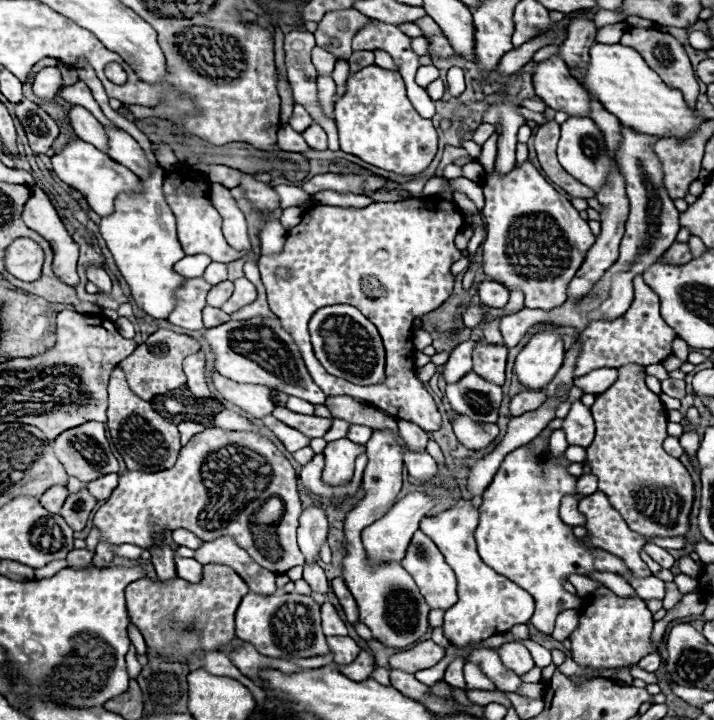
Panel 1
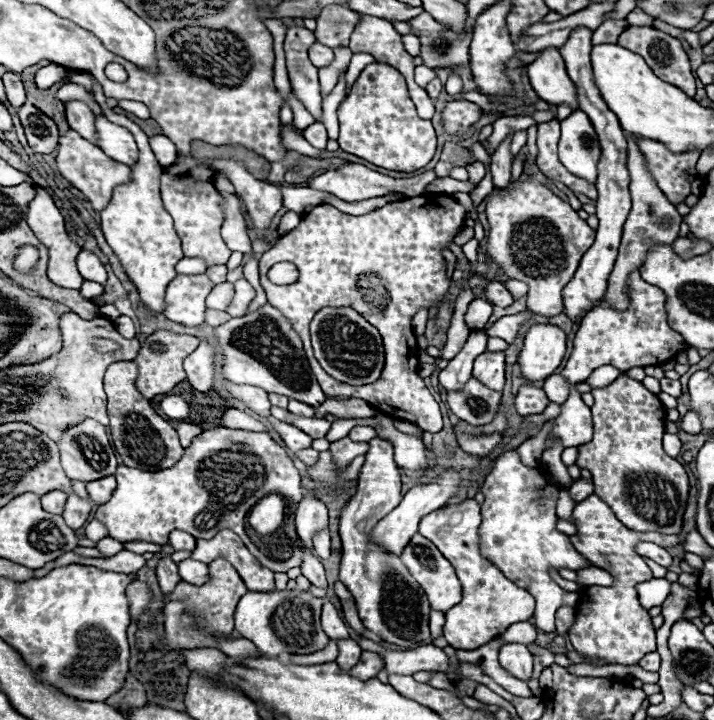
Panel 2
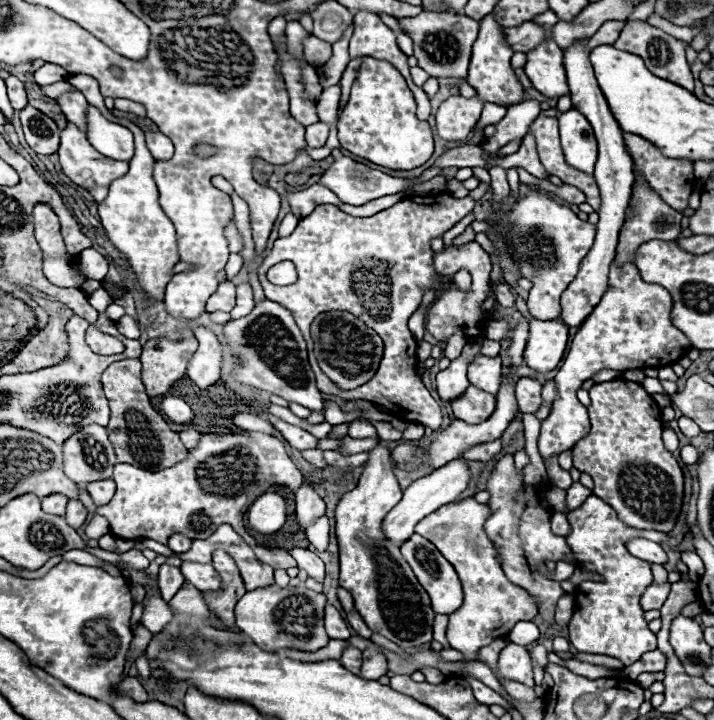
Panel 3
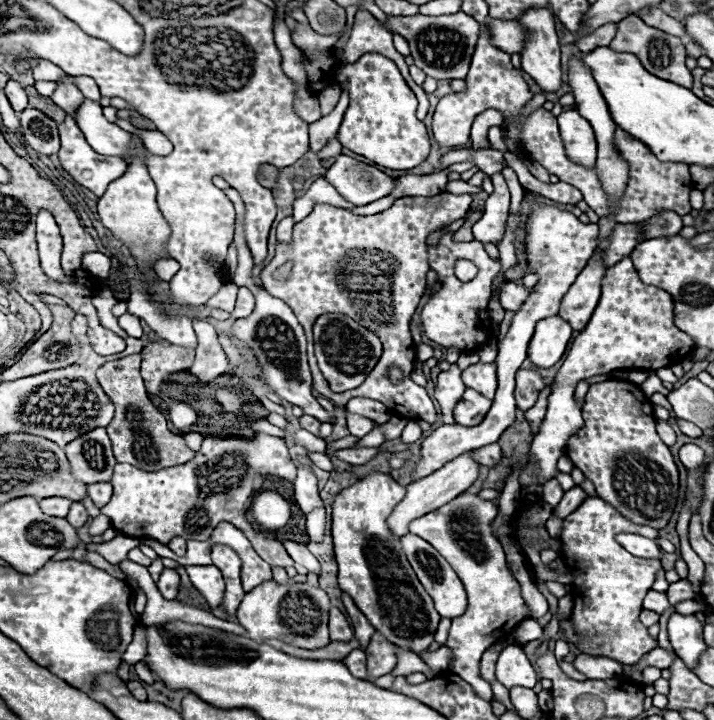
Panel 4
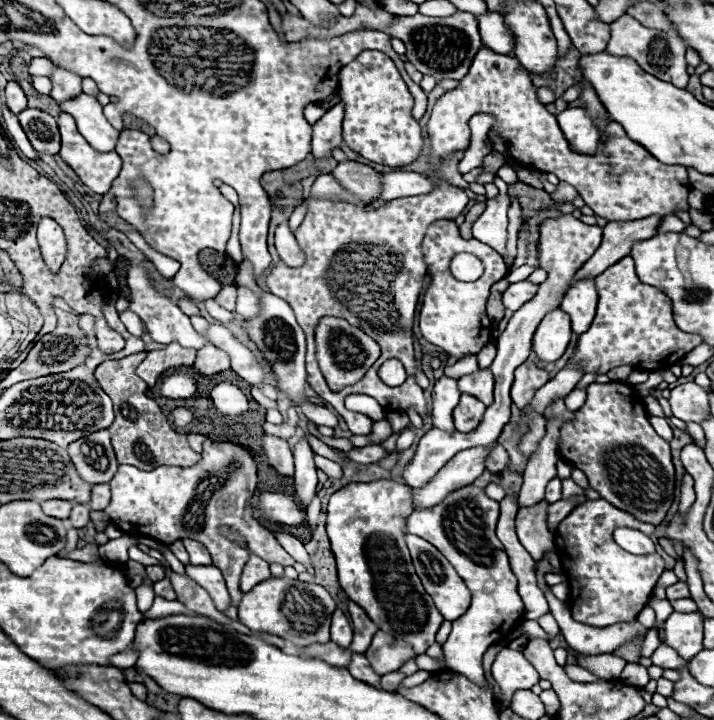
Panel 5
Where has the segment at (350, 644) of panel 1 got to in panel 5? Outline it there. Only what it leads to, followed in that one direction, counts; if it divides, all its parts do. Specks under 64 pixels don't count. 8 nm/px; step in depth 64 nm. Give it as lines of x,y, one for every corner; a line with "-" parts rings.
352,654
352,660
350,660
348,670
350,670
350,674
352,674
356,680
368,682
368,684
372,684
372,686
378,686
378,682
380,682
380,676
374,674
374,670
370,668
370,662
366,660
364,654

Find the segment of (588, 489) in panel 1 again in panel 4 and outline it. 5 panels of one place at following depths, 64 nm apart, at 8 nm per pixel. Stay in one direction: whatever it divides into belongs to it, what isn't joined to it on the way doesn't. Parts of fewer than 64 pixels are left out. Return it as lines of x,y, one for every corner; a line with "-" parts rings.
574,486
574,490
568,490
562,498
562,502
554,508
554,516
566,518
570,512
574,512
582,502
586,500
586,492
580,486

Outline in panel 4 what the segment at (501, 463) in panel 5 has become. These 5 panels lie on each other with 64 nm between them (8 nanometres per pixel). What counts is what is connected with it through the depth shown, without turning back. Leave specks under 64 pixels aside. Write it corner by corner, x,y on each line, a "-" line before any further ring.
494,442
494,444
490,444
490,446
482,446
482,448
478,448
478,450
474,450
474,452
472,452
472,458
474,458
474,460
478,460
480,464
484,464
484,466
492,468
492,466
500,464
500,460
502,460
500,444
498,444
498,442

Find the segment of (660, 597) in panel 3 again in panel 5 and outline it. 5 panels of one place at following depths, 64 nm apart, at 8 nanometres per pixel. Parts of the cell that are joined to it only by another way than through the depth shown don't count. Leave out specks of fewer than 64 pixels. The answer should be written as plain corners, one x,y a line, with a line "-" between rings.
650,596
650,600
646,602
646,606
650,606
650,608
654,608
654,610
656,610
656,618
658,618
658,620
656,620
656,628
658,628
658,626
660,626
660,622
662,622
662,620
666,620
666,618
668,618
668,614
674,610
674,608
672,608
672,604
670,604
668,600
658,600
656,596

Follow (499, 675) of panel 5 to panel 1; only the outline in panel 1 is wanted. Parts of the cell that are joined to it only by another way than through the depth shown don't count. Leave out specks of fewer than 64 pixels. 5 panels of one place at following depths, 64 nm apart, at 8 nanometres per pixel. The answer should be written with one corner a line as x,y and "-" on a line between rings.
506,642
498,648
500,660
506,668
514,670
518,676
526,674
530,668
534,668
534,660
530,652
520,644
520,642

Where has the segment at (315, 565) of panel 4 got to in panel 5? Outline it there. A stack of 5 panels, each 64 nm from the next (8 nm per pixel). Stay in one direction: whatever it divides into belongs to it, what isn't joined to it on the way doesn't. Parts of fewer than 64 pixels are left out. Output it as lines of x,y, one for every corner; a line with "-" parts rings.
276,532
276,538
278,542
286,548
286,552
300,564
312,564
310,560
310,554
304,550
304,544
298,542
292,534
286,534
286,532

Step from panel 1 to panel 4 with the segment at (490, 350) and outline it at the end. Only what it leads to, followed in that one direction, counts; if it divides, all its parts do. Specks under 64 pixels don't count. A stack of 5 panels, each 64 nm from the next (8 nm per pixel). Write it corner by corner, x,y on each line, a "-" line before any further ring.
476,362
476,364
468,366
462,372
462,380
464,380
464,384
468,388
478,390
486,398
494,398
494,392
496,392
496,386
498,386
498,380
496,380
496,362
492,362
492,364

